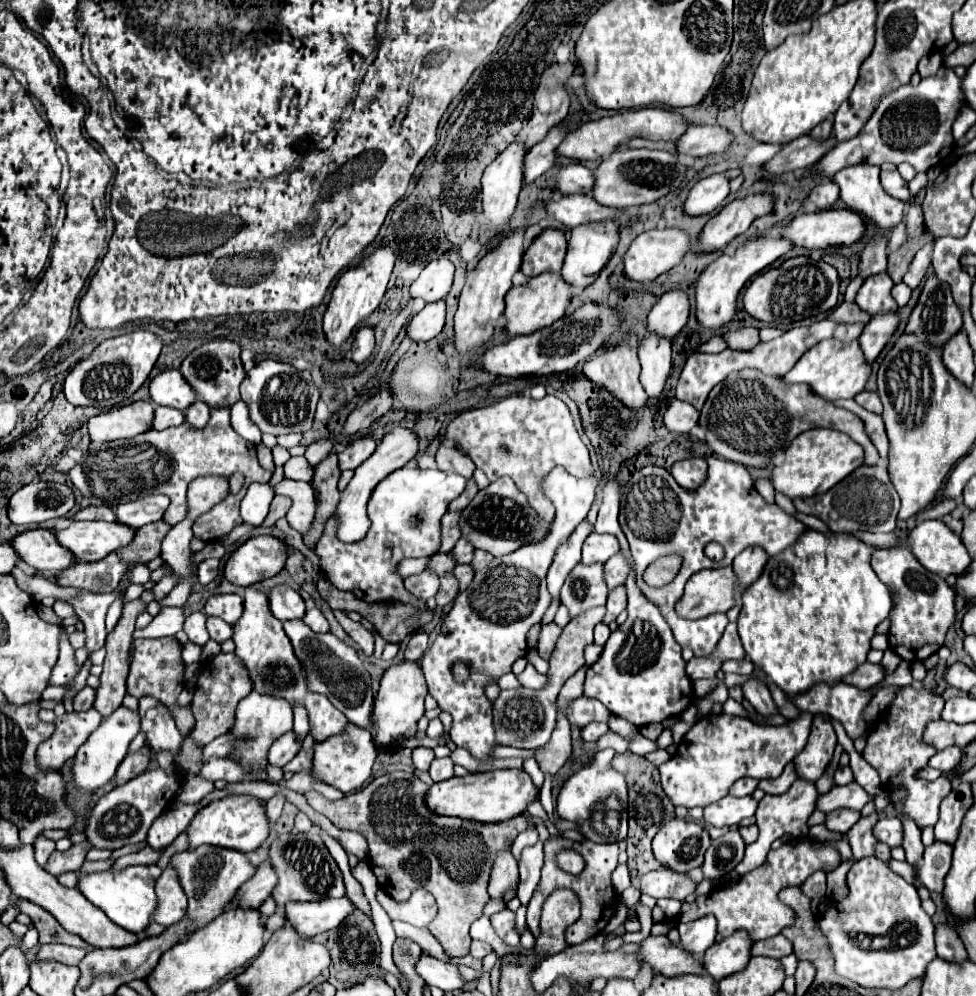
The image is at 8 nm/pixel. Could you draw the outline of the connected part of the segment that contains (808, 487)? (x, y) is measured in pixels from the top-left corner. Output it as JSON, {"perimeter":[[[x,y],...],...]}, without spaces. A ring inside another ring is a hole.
{"perimeter":[[[812,428],[792,440],[790,448],[786,450],[786,462],[774,468],[772,484],[778,492],[790,498],[808,498],[824,494],[862,464],[864,464],[864,450],[850,436],[832,428]]]}

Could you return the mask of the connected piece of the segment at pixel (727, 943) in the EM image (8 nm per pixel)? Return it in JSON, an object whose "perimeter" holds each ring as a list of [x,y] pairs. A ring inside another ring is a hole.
{"perimeter":[[[738,930],[722,942],[710,946],[704,954],[704,968],[714,980],[722,980],[734,972],[740,972],[750,962],[754,940],[746,930]]]}

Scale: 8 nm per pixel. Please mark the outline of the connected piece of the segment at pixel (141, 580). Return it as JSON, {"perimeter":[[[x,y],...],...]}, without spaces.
{"perimeter":[[[138,564],[138,566],[134,568],[134,572],[132,572],[132,584],[146,584],[146,582],[150,580],[150,574],[152,574],[150,568]]]}

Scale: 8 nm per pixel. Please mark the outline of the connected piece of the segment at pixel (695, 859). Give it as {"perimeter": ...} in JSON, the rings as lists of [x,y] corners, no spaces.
{"perimeter":[[[680,818],[664,822],[652,840],[654,856],[666,868],[684,874],[696,866],[702,866],[708,846],[708,830],[700,822]]]}

